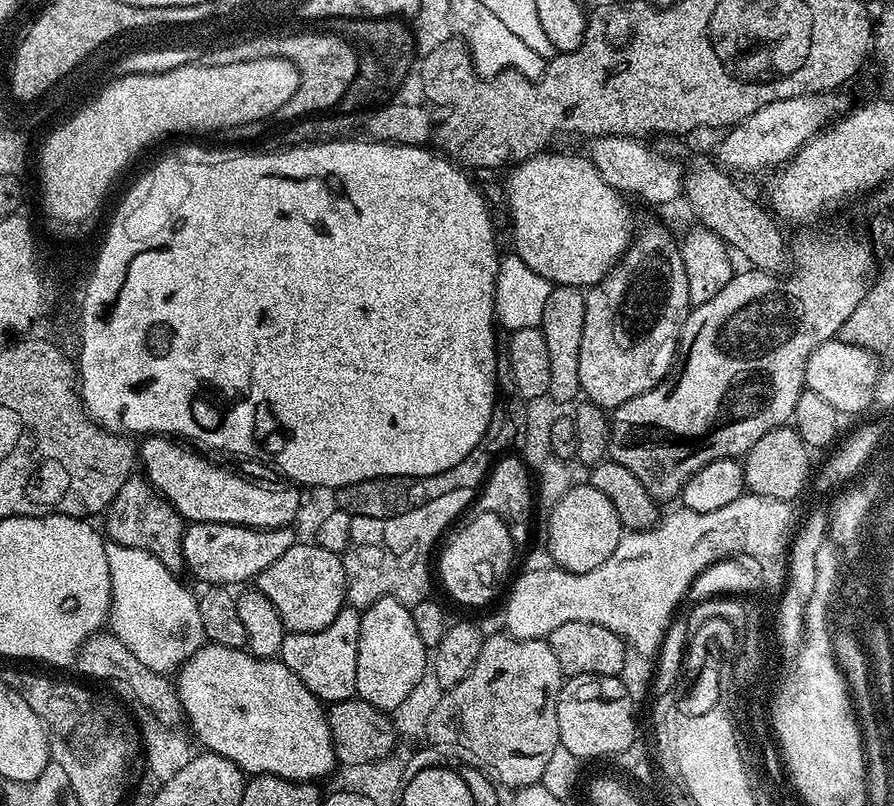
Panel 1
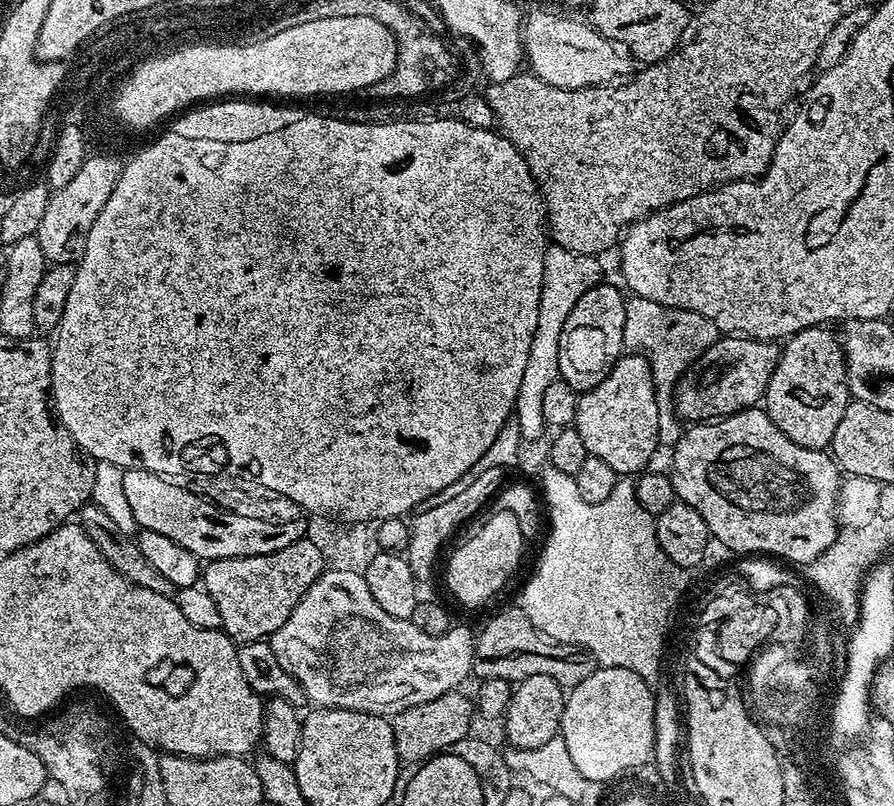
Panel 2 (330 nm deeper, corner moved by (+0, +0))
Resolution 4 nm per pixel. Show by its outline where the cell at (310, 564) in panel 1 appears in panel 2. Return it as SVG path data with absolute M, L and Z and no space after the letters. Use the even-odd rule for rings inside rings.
M301 538L290 546L282 546L282 550L274 550L274 554L209 560L202 568L202 585L220 615L219 627L242 645L272 637L324 571L326 565L318 546Z

